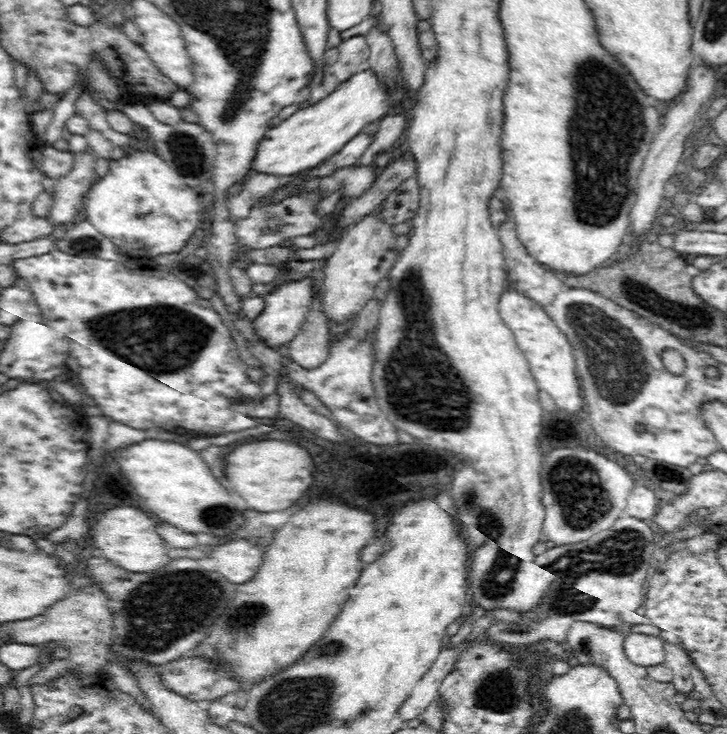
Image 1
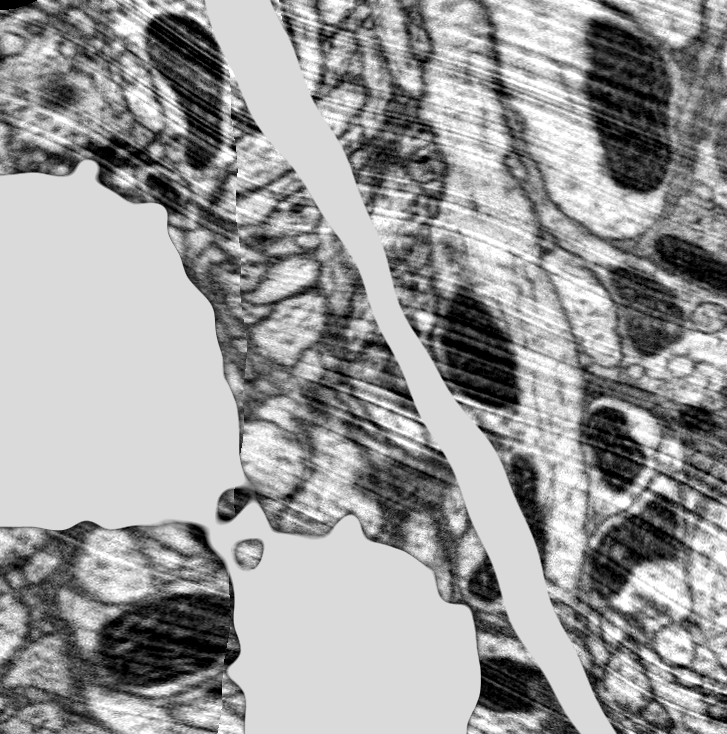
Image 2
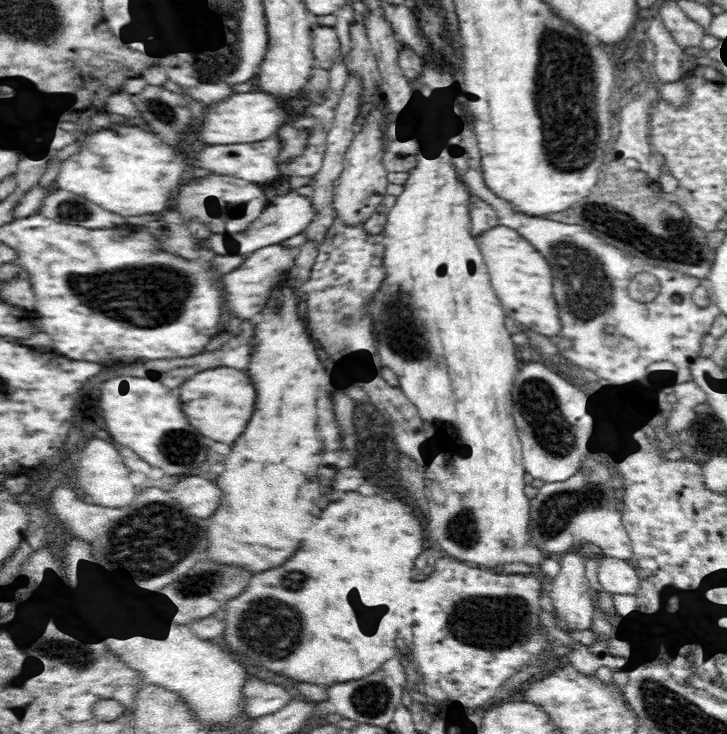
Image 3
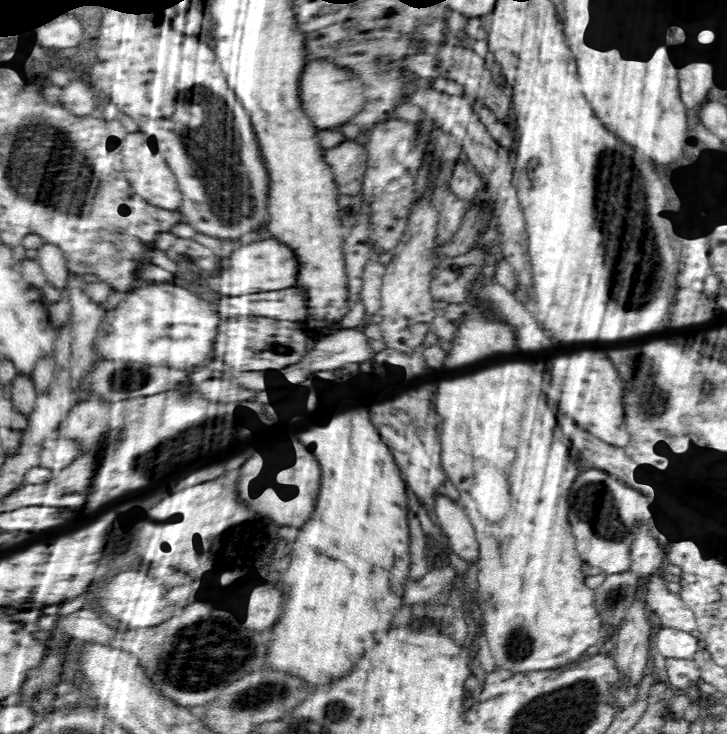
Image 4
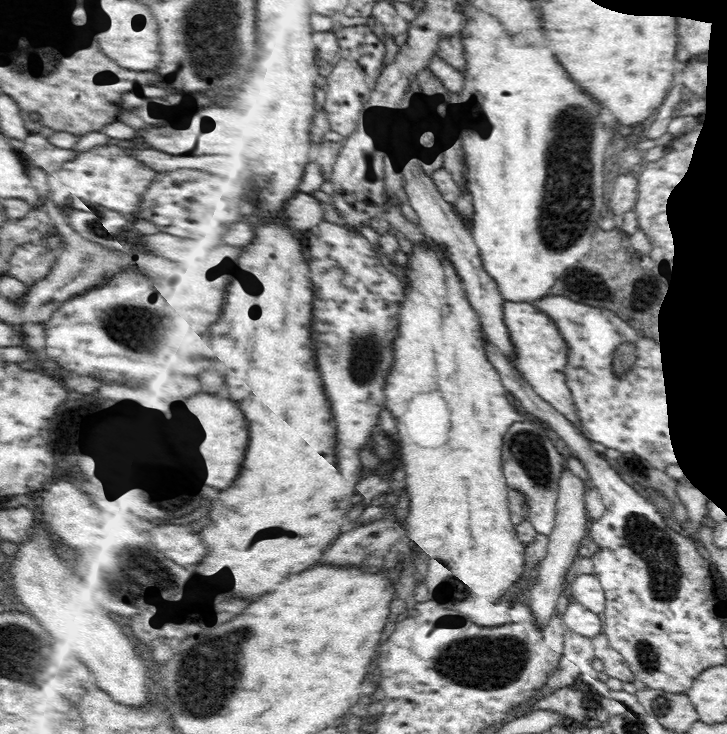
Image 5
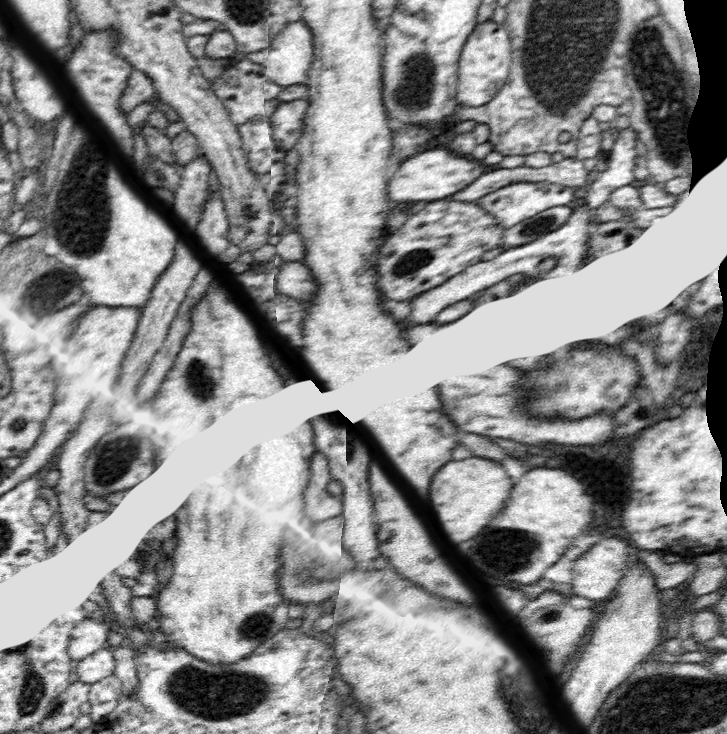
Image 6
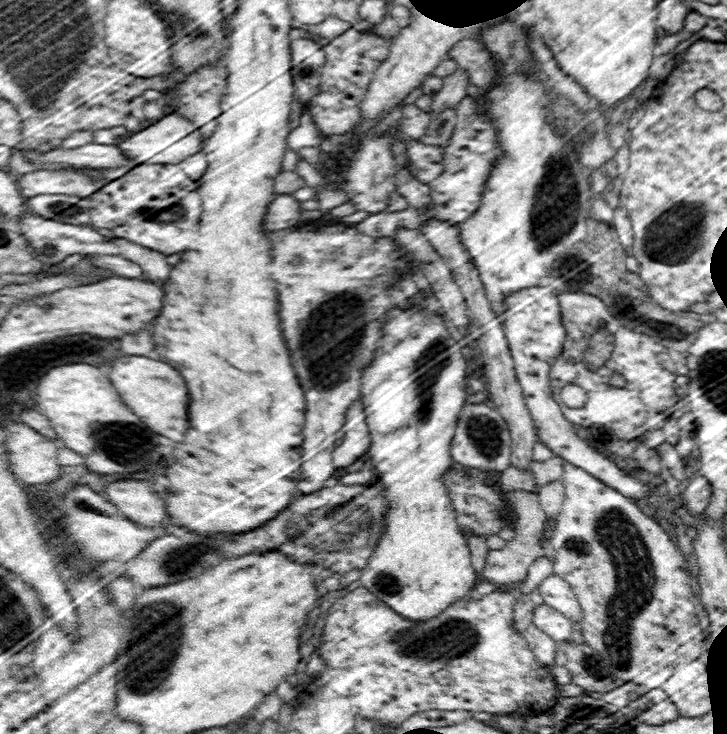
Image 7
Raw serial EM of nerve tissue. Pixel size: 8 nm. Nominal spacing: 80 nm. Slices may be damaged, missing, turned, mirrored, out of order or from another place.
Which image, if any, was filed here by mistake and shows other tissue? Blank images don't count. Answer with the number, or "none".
none

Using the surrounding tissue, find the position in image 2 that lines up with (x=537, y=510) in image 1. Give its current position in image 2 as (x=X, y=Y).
(x=582, y=481)

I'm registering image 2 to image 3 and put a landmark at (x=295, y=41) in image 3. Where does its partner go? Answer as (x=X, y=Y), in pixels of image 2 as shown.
(x=310, y=53)

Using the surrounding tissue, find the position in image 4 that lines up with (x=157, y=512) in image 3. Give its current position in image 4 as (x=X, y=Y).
(x=208, y=625)

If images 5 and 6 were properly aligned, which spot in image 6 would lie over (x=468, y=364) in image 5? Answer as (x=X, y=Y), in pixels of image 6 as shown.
(x=189, y=372)

